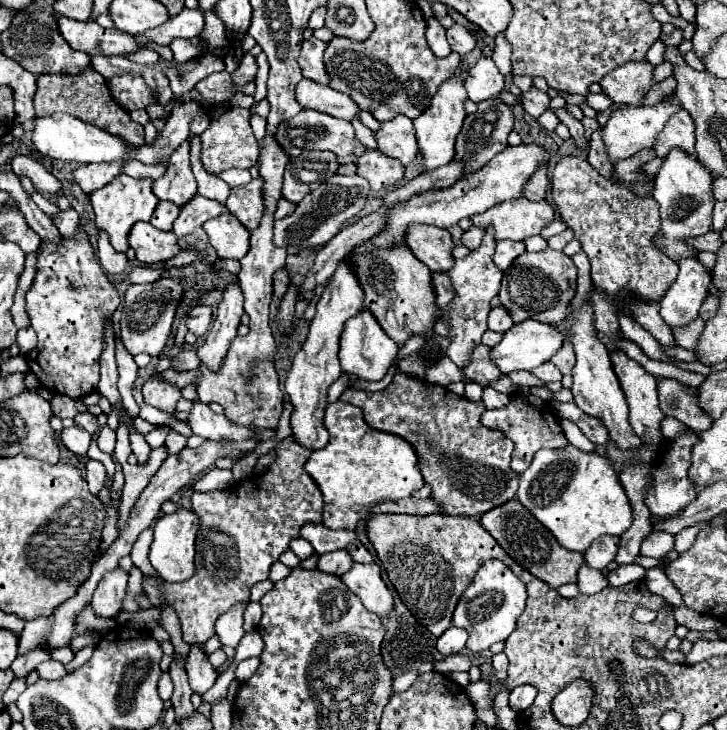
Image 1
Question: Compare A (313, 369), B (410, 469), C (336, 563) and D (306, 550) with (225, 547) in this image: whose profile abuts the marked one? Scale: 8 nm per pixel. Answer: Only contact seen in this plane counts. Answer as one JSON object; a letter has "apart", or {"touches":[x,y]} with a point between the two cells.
{"A":{"touches":[300,444]},"B":{"touches":[315,484]},"C":"apart","D":{"touches":[292,540]}}

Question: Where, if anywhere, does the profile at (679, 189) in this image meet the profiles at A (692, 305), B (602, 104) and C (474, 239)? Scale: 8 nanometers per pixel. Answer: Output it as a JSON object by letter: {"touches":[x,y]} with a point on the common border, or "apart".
{"A":{"touches":[686,257]},"B":"apart","C":"apart"}

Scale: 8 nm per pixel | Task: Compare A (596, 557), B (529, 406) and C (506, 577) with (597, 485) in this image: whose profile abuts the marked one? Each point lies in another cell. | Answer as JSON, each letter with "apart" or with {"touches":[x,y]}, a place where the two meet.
{"A":{"touches":[601,538]},"B":{"touches":[526,468]},"C":"apart"}

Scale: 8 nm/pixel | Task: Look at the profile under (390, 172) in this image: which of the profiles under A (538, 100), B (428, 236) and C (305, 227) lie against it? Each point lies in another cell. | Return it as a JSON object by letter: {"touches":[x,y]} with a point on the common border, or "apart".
{"A":"apart","B":"apart","C":{"touches":[366,181]}}

